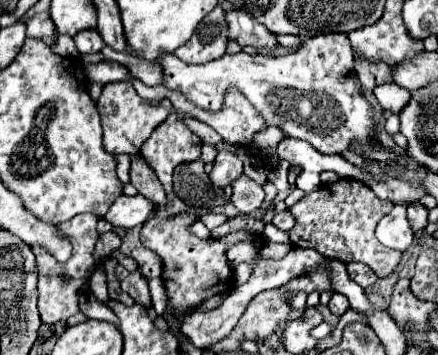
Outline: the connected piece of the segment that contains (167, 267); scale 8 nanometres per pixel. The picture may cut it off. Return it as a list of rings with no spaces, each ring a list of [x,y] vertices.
[[[178,214],[174,218],[152,218],[146,224],[142,224],[142,234],[140,240],[146,248],[156,252],[162,258],[162,280],[168,292],[168,308],[174,308],[176,312],[184,312],[190,308],[198,308],[204,300],[220,294],[220,292],[230,292],[232,288],[232,278],[230,278],[230,264],[226,258],[226,248],[228,244],[234,244],[238,240],[262,244],[258,236],[248,234],[246,230],[228,234],[220,240],[202,240],[190,232],[190,226],[198,220],[196,214]]]

